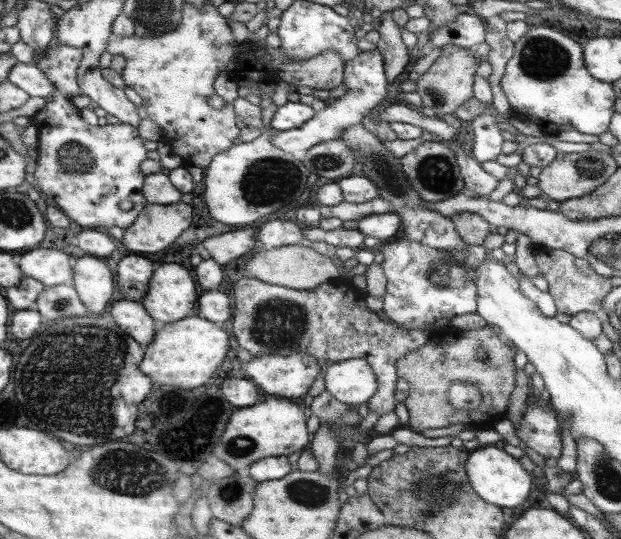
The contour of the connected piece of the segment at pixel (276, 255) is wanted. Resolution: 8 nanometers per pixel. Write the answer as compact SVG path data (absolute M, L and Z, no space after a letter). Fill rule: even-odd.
M299 244L283 246L275 250L269 250L269 252L265 250L265 252L255 253L246 262L245 268L249 277L297 291L313 290L323 282L335 280L339 276L337 268L333 266L333 262L329 258L317 254L313 251L313 248Z

